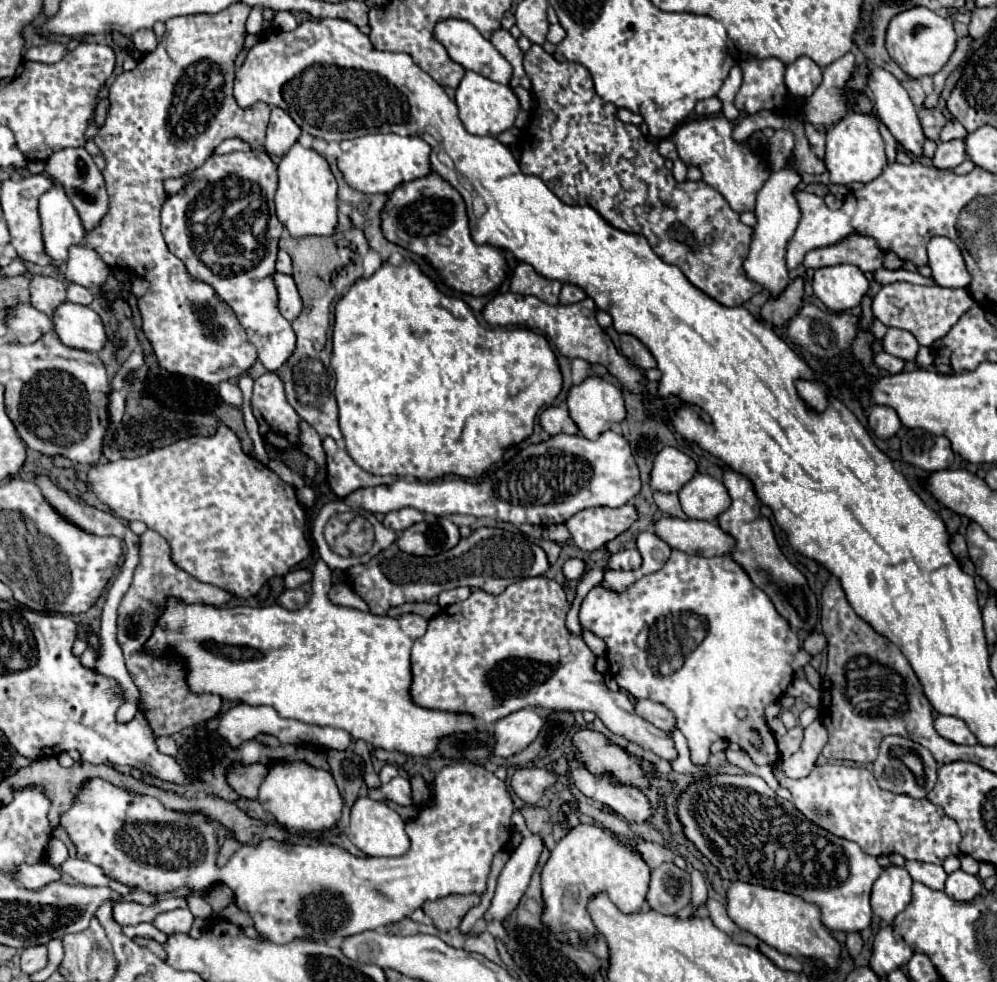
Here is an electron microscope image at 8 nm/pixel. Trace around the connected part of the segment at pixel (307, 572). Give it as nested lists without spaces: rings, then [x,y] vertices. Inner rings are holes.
[[[301,568],[290,571],[284,576],[285,587],[288,589],[295,589],[303,583],[310,581],[311,578],[312,571],[310,569]]]

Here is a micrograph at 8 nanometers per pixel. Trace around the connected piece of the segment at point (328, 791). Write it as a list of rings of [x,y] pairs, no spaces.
[[[305,761],[273,763],[259,787],[259,803],[263,805],[265,811],[273,813],[273,817],[281,825],[287,825],[289,829],[305,829],[305,831],[331,829],[341,817],[341,807],[343,807],[343,799],[337,791],[333,775]]]

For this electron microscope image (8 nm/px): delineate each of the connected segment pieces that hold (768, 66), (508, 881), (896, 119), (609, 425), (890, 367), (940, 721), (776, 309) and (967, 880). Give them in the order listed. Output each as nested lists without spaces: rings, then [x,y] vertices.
[[[751,59],[741,63],[743,85],[735,95],[735,107],[741,113],[757,113],[761,109],[779,111],[785,105],[787,89],[783,83],[785,65],[775,59]]]
[[[529,833],[513,849],[507,865],[503,867],[503,871],[499,875],[491,907],[485,913],[487,921],[493,921],[493,919],[503,921],[507,917],[507,913],[511,913],[511,909],[515,909],[515,905],[519,903],[519,899],[523,897],[523,893],[531,881],[531,875],[535,871],[535,865],[541,857],[543,847],[545,847],[545,843],[543,843],[541,835]]]
[[[871,65],[871,75],[869,75],[869,91],[875,99],[875,107],[877,113],[881,117],[881,121],[885,123],[885,127],[891,131],[891,135],[903,145],[903,149],[907,153],[911,153],[913,157],[923,157],[923,143],[925,143],[925,135],[917,117],[917,109],[909,97],[909,93],[903,89],[903,85],[885,69],[879,69],[875,65]]]
[[[591,375],[587,377],[583,383],[573,385],[567,397],[567,407],[571,413],[571,419],[577,423],[579,433],[587,439],[597,439],[601,433],[609,431],[609,429],[617,429],[619,423],[625,419],[627,411],[625,411],[625,401],[623,401],[623,393],[619,387],[615,387],[613,383]]]
[[[881,351],[881,353],[875,355],[875,363],[877,363],[881,369],[889,371],[889,373],[901,373],[903,367],[905,367],[905,361],[903,361],[903,359],[899,359],[899,357],[895,357],[895,355],[889,355],[889,353],[885,353],[885,351]]]
[[[939,715],[935,719],[935,729],[941,737],[945,737],[953,743],[961,743],[961,745],[975,745],[977,743],[977,737],[971,733],[971,729],[967,727],[967,723],[963,719]]]
[[[793,279],[779,297],[767,297],[761,307],[761,317],[767,325],[783,325],[791,319],[803,301],[803,279]]]
[[[963,869],[951,873],[945,883],[945,893],[955,901],[971,901],[981,891],[981,881],[977,875],[969,875]]]

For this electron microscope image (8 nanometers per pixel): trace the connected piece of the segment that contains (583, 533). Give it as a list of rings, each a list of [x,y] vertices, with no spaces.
[[[627,503],[619,509],[611,507],[591,507],[575,513],[567,521],[575,545],[583,551],[595,551],[607,541],[615,539],[627,531],[637,521],[637,509]]]

